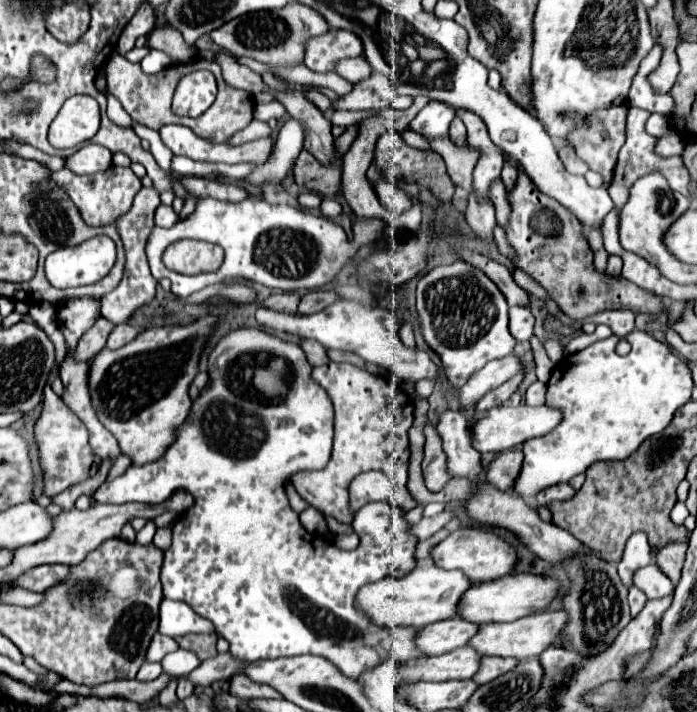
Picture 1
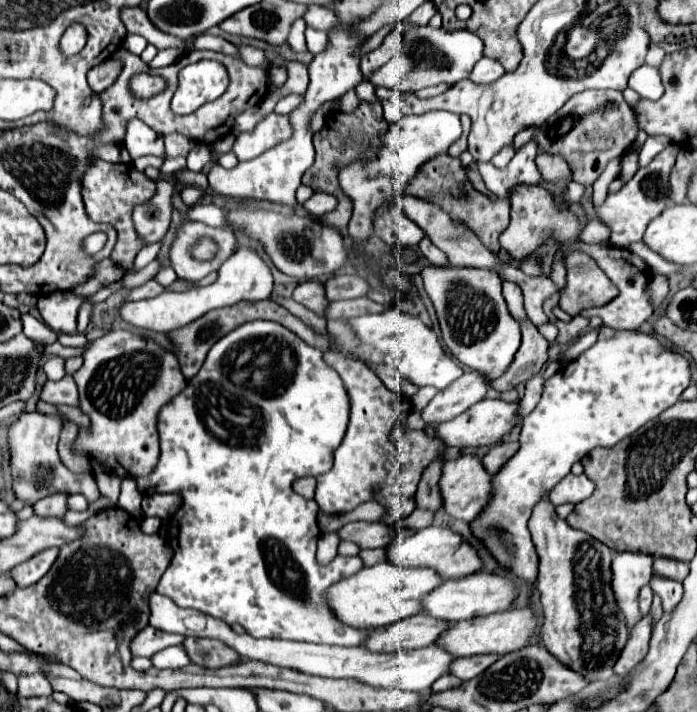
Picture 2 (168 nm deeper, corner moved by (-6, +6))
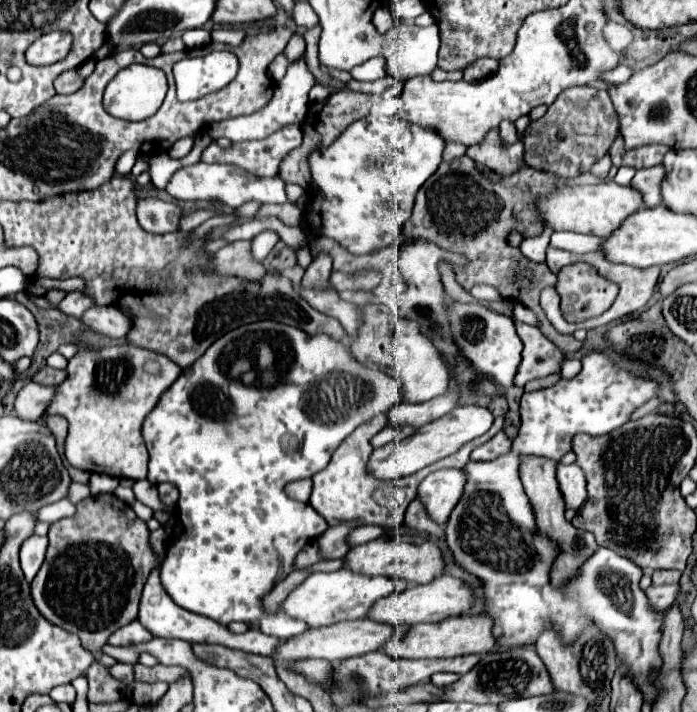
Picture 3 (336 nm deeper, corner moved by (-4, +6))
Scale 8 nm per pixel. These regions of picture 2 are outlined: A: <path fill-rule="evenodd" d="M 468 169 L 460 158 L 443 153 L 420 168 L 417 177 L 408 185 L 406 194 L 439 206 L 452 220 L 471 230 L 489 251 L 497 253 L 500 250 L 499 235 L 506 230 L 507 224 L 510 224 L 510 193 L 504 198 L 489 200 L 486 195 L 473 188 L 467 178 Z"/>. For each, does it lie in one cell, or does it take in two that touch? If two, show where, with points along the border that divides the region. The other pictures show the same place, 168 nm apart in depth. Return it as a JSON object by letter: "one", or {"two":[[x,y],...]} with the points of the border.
{"A":"one"}

